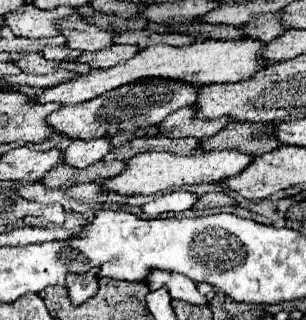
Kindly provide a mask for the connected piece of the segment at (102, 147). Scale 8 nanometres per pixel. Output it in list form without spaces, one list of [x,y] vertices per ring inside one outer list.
[[[91,139],[91,141],[73,141],[63,151],[63,163],[75,169],[85,169],[91,163],[101,161],[111,151],[109,139]]]

